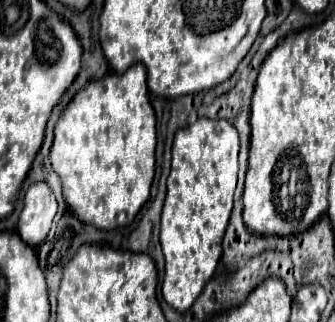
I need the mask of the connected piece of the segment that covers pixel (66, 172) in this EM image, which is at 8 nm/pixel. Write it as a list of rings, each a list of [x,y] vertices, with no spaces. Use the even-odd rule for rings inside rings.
[[[138,62],[124,74],[106,74],[106,78],[88,82],[62,110],[54,126],[54,142],[50,162],[62,180],[66,204],[82,222],[100,230],[128,226],[150,196],[154,178],[154,150],[156,150],[156,116],[148,100],[146,68]]]

